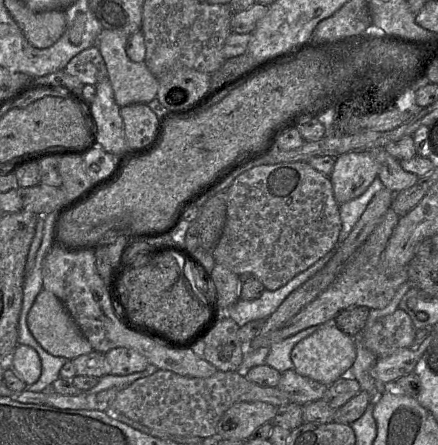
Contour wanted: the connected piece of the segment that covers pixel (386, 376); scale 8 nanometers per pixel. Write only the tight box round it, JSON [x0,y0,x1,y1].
[371,348,422,385]

